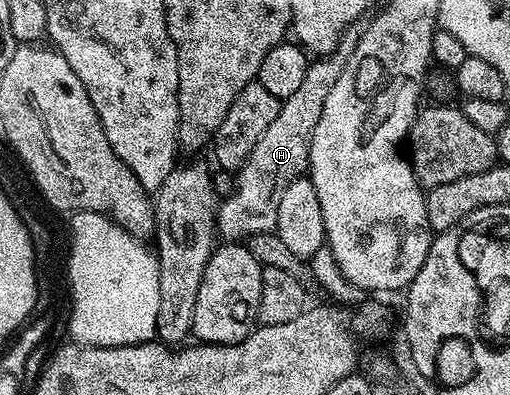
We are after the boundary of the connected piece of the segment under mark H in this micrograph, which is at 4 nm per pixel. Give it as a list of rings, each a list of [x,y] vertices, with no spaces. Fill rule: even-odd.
[[[337,50],[309,63],[306,78],[302,78],[302,86],[298,86],[290,98],[283,100],[278,118],[270,122],[266,134],[258,138],[258,146],[254,146],[250,158],[246,158],[239,168],[235,177],[235,195],[229,196],[219,205],[216,226],[221,237],[238,242],[248,236],[275,229],[282,190],[307,173],[314,126],[318,126],[318,118],[322,118],[322,106],[326,106],[326,98],[334,82],[338,82],[338,74],[342,74],[347,61],[348,52]]]

